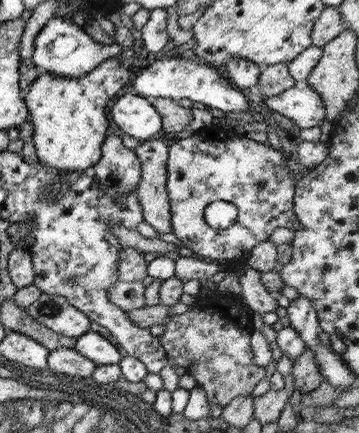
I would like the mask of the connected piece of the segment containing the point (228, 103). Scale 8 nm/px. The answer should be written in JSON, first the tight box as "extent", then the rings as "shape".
{"extent":[130,54,249,115],"shape":[[[187,54],[180,59],[176,56],[162,58],[136,72],[130,80],[130,93],[143,96],[143,98],[149,100],[157,98],[179,100],[185,98],[192,102],[200,102],[205,107],[217,109],[221,111],[221,115],[229,113],[247,114],[249,104],[245,101],[241,90],[234,87],[223,76],[220,76],[216,69]]]}

